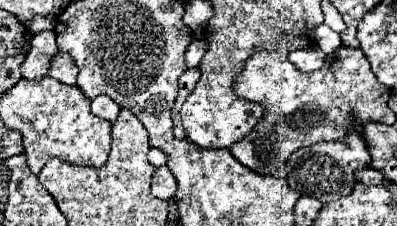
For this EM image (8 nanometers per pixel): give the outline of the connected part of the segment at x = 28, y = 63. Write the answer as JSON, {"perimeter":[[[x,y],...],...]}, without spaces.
{"perimeter":[[[52,30],[36,32],[30,40],[30,52],[20,66],[22,78],[42,80],[48,72],[48,64],[56,54],[56,36]]]}

